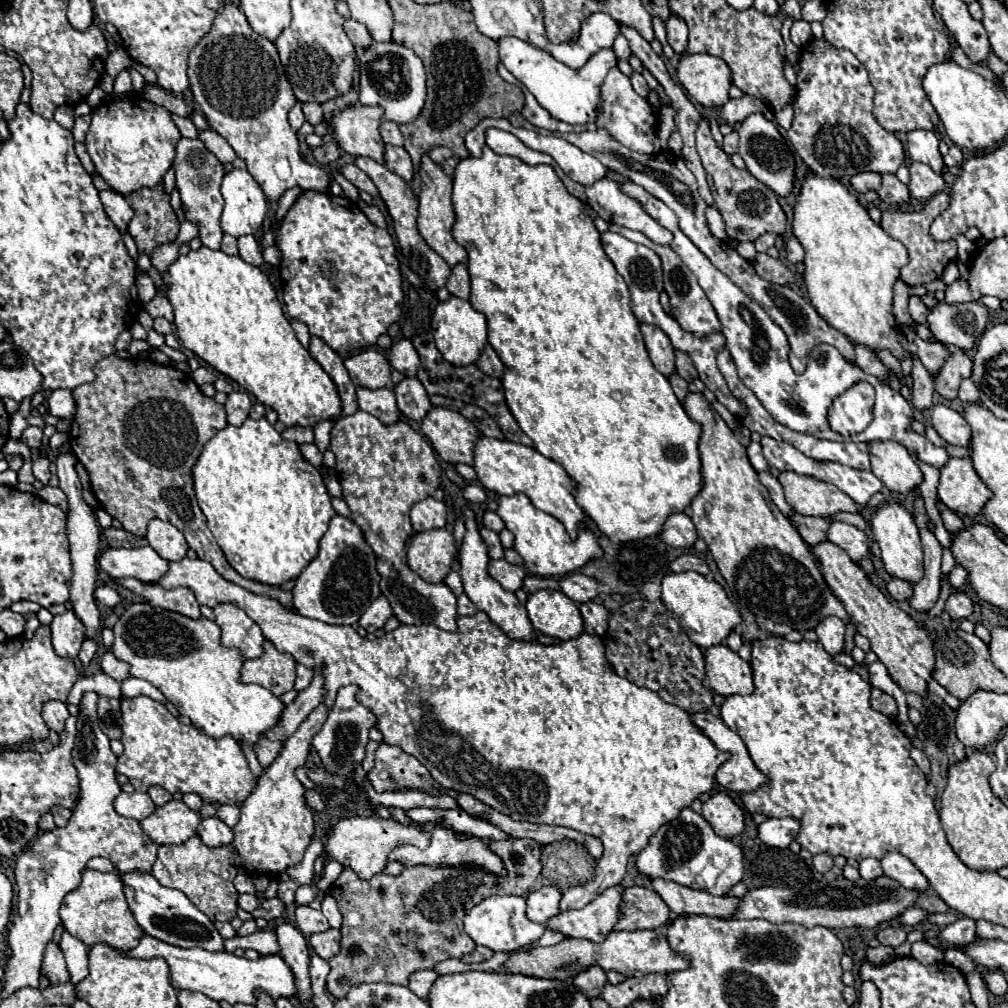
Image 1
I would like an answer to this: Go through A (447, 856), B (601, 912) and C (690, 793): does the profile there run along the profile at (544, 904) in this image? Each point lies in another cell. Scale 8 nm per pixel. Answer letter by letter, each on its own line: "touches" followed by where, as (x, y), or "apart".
A: apart
B: touches (551, 916)
C: touches (559, 901)

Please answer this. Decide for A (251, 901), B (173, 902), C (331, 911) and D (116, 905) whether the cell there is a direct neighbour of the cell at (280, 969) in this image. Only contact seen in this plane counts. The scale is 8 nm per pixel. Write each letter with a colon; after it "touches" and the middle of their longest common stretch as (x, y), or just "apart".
A: apart
B: touches (182, 946)
C: apart
D: touches (136, 944)

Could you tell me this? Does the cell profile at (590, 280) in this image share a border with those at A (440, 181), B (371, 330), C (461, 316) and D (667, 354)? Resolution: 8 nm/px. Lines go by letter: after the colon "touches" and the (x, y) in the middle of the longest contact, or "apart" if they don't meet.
A: touches (454, 222)
B: apart
C: touches (485, 318)
D: touches (648, 354)

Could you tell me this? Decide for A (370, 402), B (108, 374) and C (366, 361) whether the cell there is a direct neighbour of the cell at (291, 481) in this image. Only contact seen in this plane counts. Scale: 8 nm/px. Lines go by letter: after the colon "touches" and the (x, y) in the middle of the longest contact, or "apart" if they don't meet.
A: apart
B: touches (207, 523)
C: apart

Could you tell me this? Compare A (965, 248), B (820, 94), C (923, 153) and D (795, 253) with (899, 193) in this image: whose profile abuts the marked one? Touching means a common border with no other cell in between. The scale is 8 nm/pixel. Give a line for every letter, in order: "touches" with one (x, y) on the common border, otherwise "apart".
A: apart
B: touches (888, 172)
C: apart
D: apart

